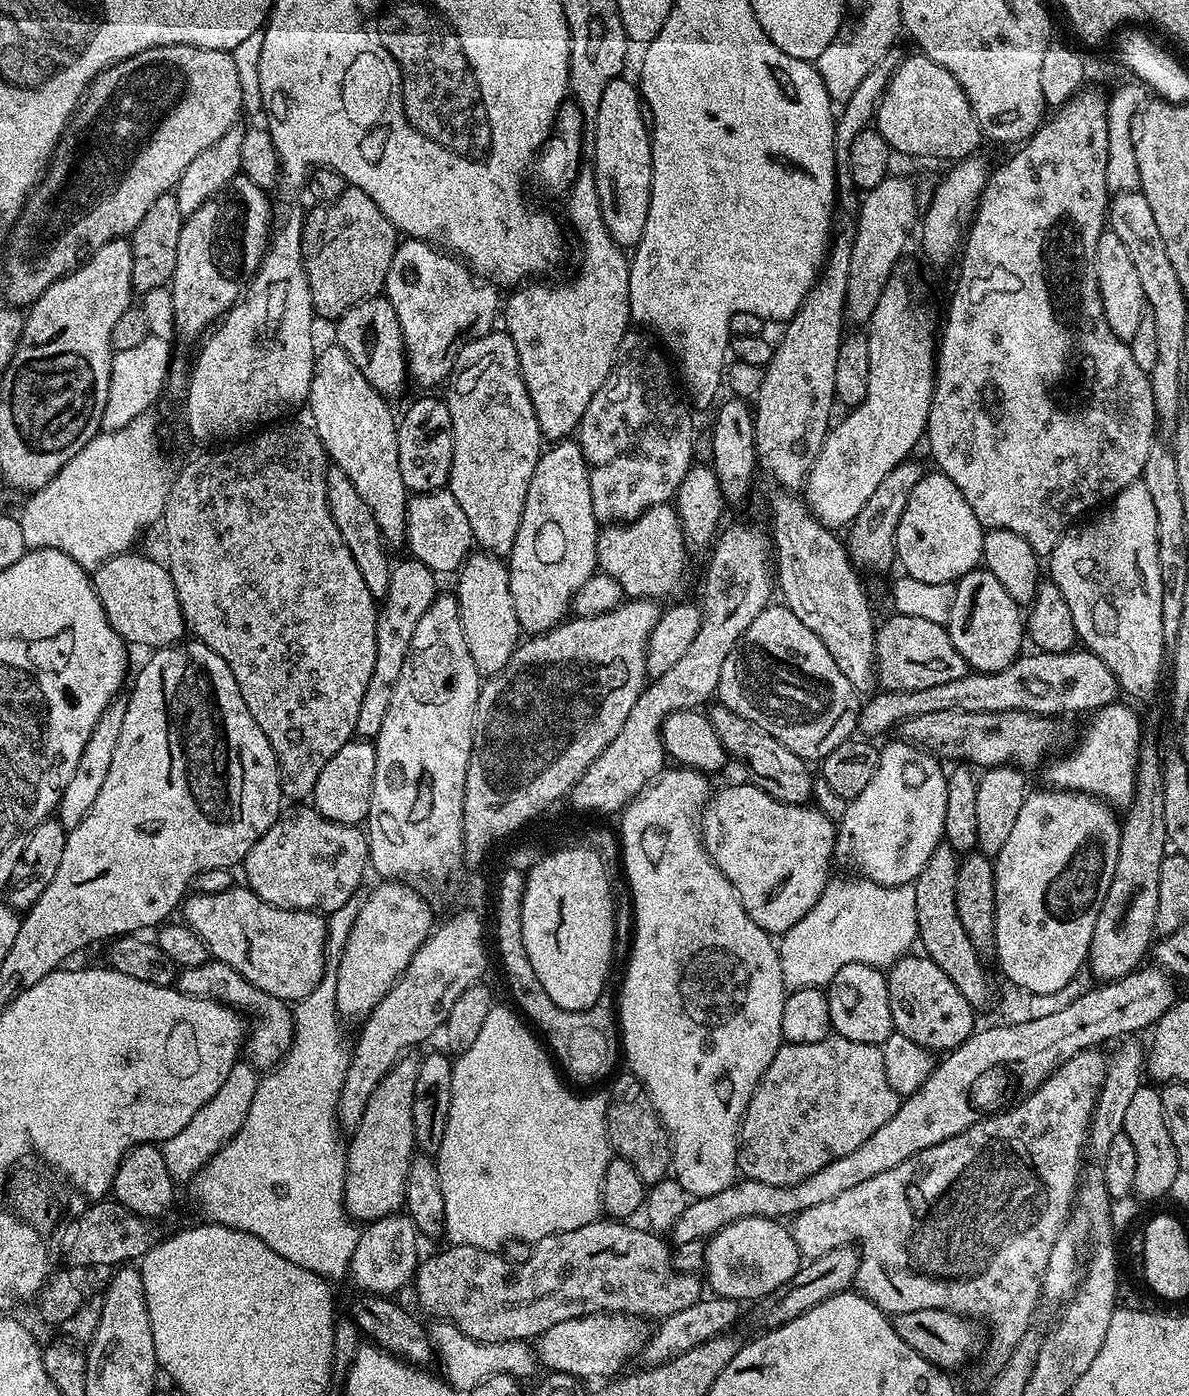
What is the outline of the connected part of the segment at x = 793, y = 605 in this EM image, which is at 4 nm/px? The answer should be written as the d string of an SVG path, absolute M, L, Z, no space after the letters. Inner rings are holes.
M788 490L777 491L772 500L772 532L770 544L774 549L774 580L778 592L784 595L783 603L800 621L822 638L822 646L830 650L830 658L846 678L856 687L857 693L868 694L877 687L876 678L876 629L877 621L872 621L872 608L868 605L868 596L860 585L861 573L852 558L843 539L835 531L817 520L808 509L807 503L799 495Z

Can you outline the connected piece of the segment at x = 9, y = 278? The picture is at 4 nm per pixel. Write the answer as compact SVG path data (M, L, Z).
M175 44L174 46L158 46L150 50L142 50L142 54L136 54L110 66L105 72L99 72L96 79L88 88L80 107L76 109L76 114L68 125L68 131L60 140L60 145L56 147L56 155L53 156L48 170L44 174L44 179L33 188L27 200L24 201L24 209L20 212L19 218L12 226L12 231L8 237L6 251L8 257L4 260L4 296L9 305L30 306L36 301L47 288L54 282L58 282L68 273L72 272L78 265L87 260L93 252L98 251L106 242L131 237L132 231L142 222L146 215L146 210L150 210L150 205L157 198L162 198L162 194L172 192L176 183L186 174L186 166L202 154L202 150L210 150L214 142L231 128L237 127L244 110L242 102L242 85L238 78L238 70L234 67L234 58L231 52L222 50L206 50L198 46L186 46L185 44Z

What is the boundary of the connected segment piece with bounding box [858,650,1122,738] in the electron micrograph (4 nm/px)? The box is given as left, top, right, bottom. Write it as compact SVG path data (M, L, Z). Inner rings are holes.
M1073 650L1070 652L1029 651L1016 657L1016 661L1001 672L973 672L954 682L930 686L927 690L913 692L877 691L861 703L858 713L858 728L865 737L876 738L883 732L895 729L910 716L934 714L934 710L966 710L970 714L983 712L1033 712L1039 716L1061 718L1067 712L1091 714L1099 708L1117 703L1122 689L1116 675L1092 652Z

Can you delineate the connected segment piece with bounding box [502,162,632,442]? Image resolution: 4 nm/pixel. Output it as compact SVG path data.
M591 163L581 165L568 198L568 220L580 243L576 276L561 284L525 283L502 304L502 324L504 320L503 327L518 350L520 373L538 418L540 435L548 442L569 439L579 429L590 398L598 394L614 366L618 342L630 330L632 320L630 260L602 222L596 170Z

